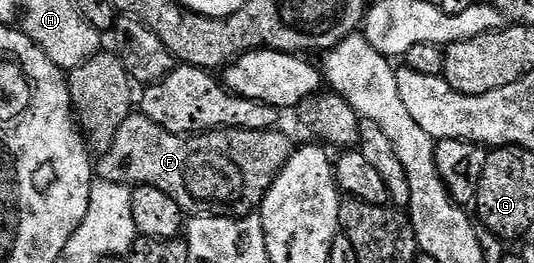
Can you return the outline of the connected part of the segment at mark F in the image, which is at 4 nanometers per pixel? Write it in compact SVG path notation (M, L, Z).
M132 113L117 129L113 145L98 156L97 175L104 183L156 187L169 193L188 216L224 215L240 219L262 208L263 198L289 161L293 144L279 129L242 131L228 127L197 135L174 135L141 113Z

